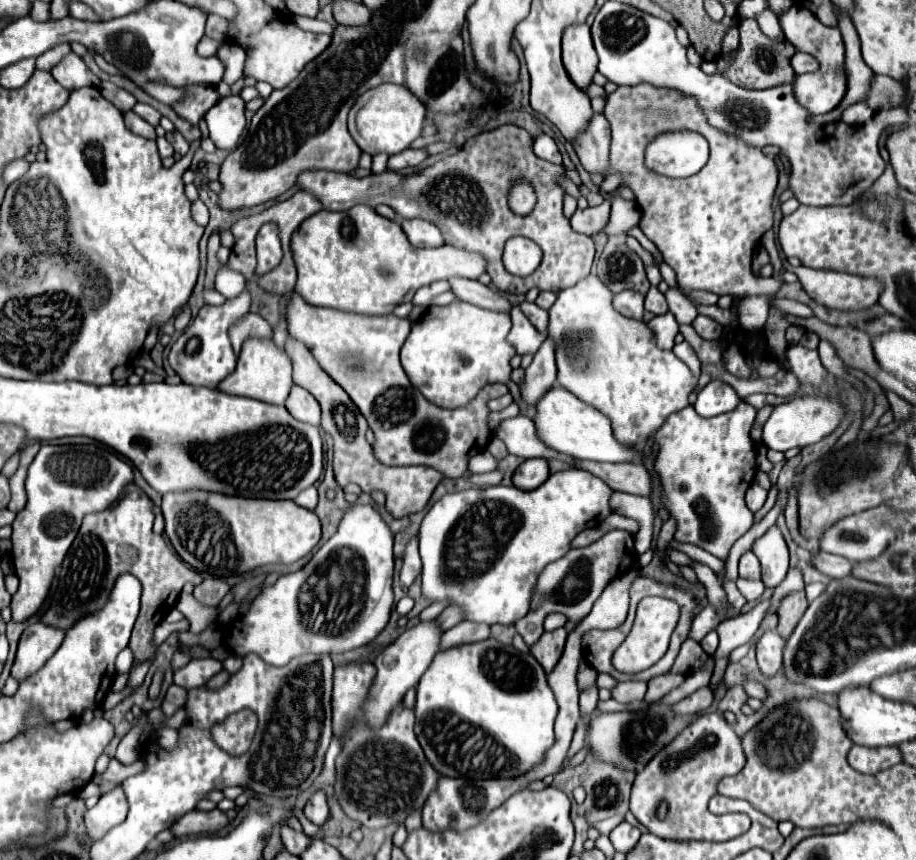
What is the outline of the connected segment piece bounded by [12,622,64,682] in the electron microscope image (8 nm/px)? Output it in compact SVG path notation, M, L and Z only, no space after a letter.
M40 622L26 626L18 642L12 676L18 682L22 682L34 672L38 672L48 662L48 658L60 648L62 640L64 640L64 632L56 632L56 628L48 628Z

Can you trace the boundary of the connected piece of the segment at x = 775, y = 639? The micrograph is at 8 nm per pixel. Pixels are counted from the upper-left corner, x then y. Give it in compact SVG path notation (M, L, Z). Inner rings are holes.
M766 632L760 642L756 644L756 656L758 656L758 666L764 676L774 676L782 668L782 648L784 640L778 632Z

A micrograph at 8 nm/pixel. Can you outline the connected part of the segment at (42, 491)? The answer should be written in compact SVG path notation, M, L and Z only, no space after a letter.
M42 444L26 477L28 504L16 514L12 524L12 560L20 588L12 596L12 618L22 622L42 606L54 572L62 564L72 540L76 538L82 518L90 512L102 512L116 504L128 484L134 482L134 470L104 444L52 446Z

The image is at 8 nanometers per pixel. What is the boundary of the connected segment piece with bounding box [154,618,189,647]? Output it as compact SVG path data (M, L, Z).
M186 618L178 623L167 623L166 621L163 621L154 630L154 644L158 647L173 632L187 631L188 629L189 622Z

